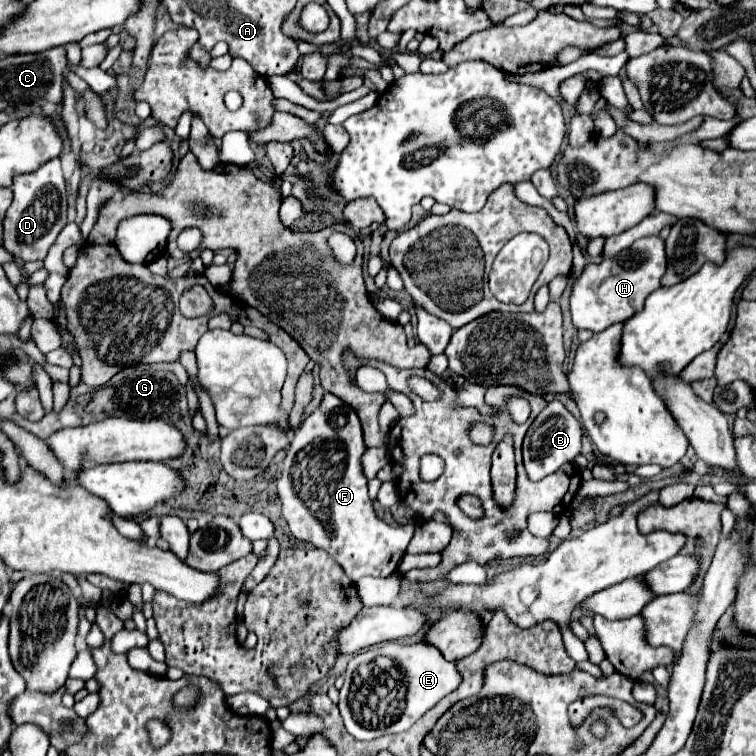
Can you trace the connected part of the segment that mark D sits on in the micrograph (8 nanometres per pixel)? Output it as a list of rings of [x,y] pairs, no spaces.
[[[50,159],[40,169],[24,175],[16,175],[12,183],[14,201],[6,211],[4,219],[4,249],[24,261],[44,259],[52,243],[56,241],[62,227],[68,223],[68,195],[66,195],[66,179],[60,169],[60,159]]]

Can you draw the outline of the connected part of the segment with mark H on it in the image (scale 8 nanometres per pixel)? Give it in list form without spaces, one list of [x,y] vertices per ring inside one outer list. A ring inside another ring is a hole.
[[[648,235],[624,249],[624,259],[604,259],[600,265],[586,265],[582,277],[570,295],[570,313],[576,329],[590,329],[594,333],[604,331],[612,323],[626,321],[632,313],[638,313],[648,293],[660,287],[660,279],[666,273],[666,249],[660,235]]]

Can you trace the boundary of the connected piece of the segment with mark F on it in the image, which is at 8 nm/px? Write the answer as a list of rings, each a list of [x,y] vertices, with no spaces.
[[[324,393],[322,403],[294,431],[294,439],[278,469],[280,475],[276,477],[278,497],[282,501],[282,517],[286,519],[290,533],[296,539],[310,541],[314,547],[328,551],[354,583],[364,575],[390,577],[398,569],[398,563],[404,557],[404,551],[416,529],[412,521],[394,529],[376,517],[372,501],[368,497],[368,479],[360,465],[360,457],[364,455],[364,451],[366,445],[362,439],[362,425],[356,411],[336,395]]]

